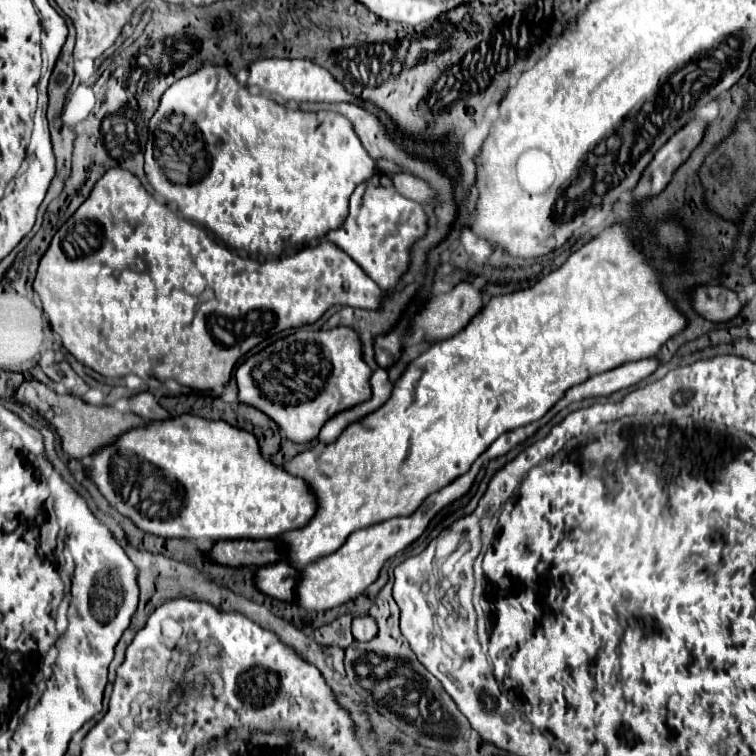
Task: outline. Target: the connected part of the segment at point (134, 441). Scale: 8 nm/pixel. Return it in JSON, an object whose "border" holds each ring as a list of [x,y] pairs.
{"border":[[[177,416],[177,418],[169,418],[163,422],[149,422],[149,426],[145,428],[133,428],[129,432],[125,432],[123,436],[117,438],[117,442],[113,442],[107,448],[101,448],[95,454],[95,464],[89,468],[87,472],[91,476],[91,480],[97,484],[99,492],[109,500],[111,506],[115,506],[123,516],[131,518],[143,532],[151,532],[155,536],[163,536],[163,538],[211,538],[215,542],[219,540],[269,540],[269,538],[279,538],[281,534],[289,532],[289,530],[297,530],[307,526],[307,522],[315,516],[317,510],[317,498],[311,492],[309,484],[293,474],[289,474],[285,468],[279,468],[275,464],[271,464],[267,458],[263,458],[257,438],[251,432],[239,430],[235,426],[229,426],[227,422],[221,420],[205,420],[205,418],[197,418],[197,416]]]}

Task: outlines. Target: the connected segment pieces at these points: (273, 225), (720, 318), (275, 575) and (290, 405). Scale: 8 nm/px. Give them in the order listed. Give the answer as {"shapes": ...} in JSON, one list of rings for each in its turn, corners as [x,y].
{"shapes":[[[[213,64],[203,66],[203,70],[189,74],[187,78],[179,78],[165,90],[163,98],[159,100],[159,108],[151,116],[149,138],[145,146],[145,176],[153,186],[153,190],[157,190],[165,200],[177,202],[185,218],[211,228],[215,236],[223,240],[225,246],[235,250],[245,250],[247,254],[259,254],[259,256],[281,256],[285,242],[291,242],[293,246],[305,246],[313,238],[321,238],[329,230],[339,228],[343,218],[347,218],[347,198],[351,196],[351,190],[355,190],[359,182],[371,178],[371,174],[375,174],[375,168],[377,168],[375,160],[367,154],[353,126],[341,114],[335,114],[329,110],[321,110],[321,112],[289,110],[285,106],[279,106],[271,98],[251,94],[245,86],[237,84],[233,74],[225,66],[213,66]]],[[[699,286],[693,292],[693,308],[711,322],[729,322],[741,312],[737,293],[725,286]]],[[[275,562],[255,570],[257,588],[277,600],[293,602],[295,600],[295,582],[299,580],[299,572],[289,562]]],[[[337,326],[327,332],[311,332],[311,330],[297,330],[273,344],[265,350],[253,354],[245,360],[237,372],[237,386],[239,386],[239,400],[263,410],[269,418],[273,418],[281,432],[293,442],[311,442],[319,436],[319,430],[327,420],[337,416],[343,410],[349,410],[365,400],[371,398],[371,378],[373,370],[363,360],[363,346],[357,332],[349,326]]]]}

